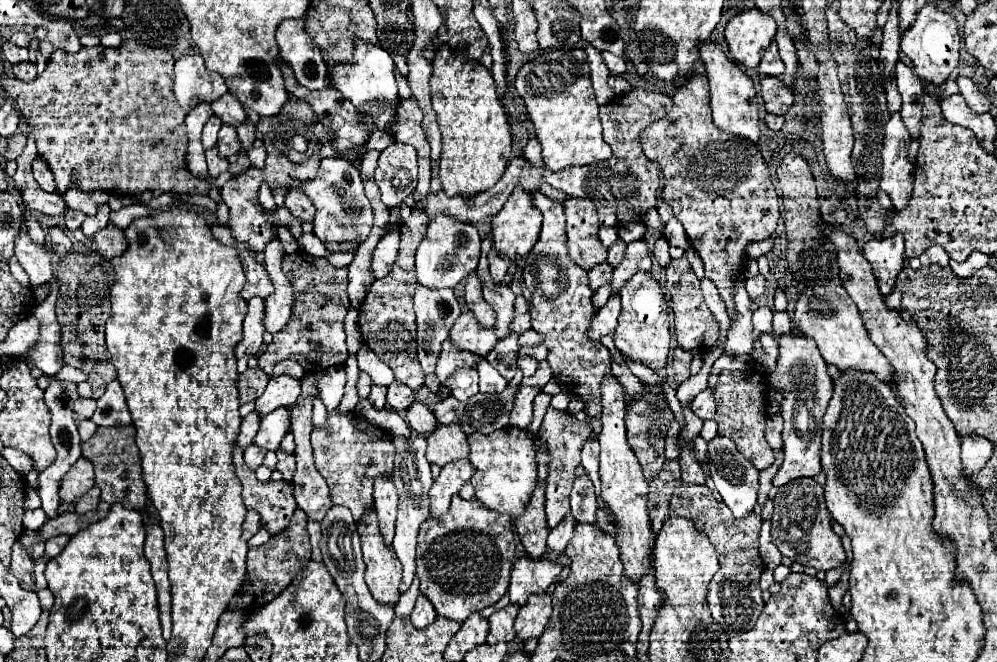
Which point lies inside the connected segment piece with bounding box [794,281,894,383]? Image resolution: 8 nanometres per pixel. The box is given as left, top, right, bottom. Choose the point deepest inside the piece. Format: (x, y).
(827, 314)

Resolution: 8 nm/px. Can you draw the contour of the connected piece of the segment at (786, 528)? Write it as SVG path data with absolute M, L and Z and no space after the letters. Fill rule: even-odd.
M802 477L780 487L774 497L774 515L770 523L774 545L790 561L814 567L816 571L838 569L846 563L842 541L830 527L830 513L824 505L824 489L814 479Z

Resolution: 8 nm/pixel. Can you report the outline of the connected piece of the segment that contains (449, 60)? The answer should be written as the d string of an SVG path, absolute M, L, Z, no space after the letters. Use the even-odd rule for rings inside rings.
M440 47L432 61L432 107L442 133L440 183L448 197L482 193L502 177L512 149L508 117L498 99L492 73L462 51Z

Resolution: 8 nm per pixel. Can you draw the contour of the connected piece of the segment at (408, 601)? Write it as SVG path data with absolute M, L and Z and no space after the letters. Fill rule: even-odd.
M414 577L410 589L400 597L400 601L398 601L396 607L394 607L396 615L398 615L398 617L406 617L406 615L410 615L412 609L414 609L414 603L416 603L416 597L418 597L418 595L420 595L420 591L418 591L418 577Z

